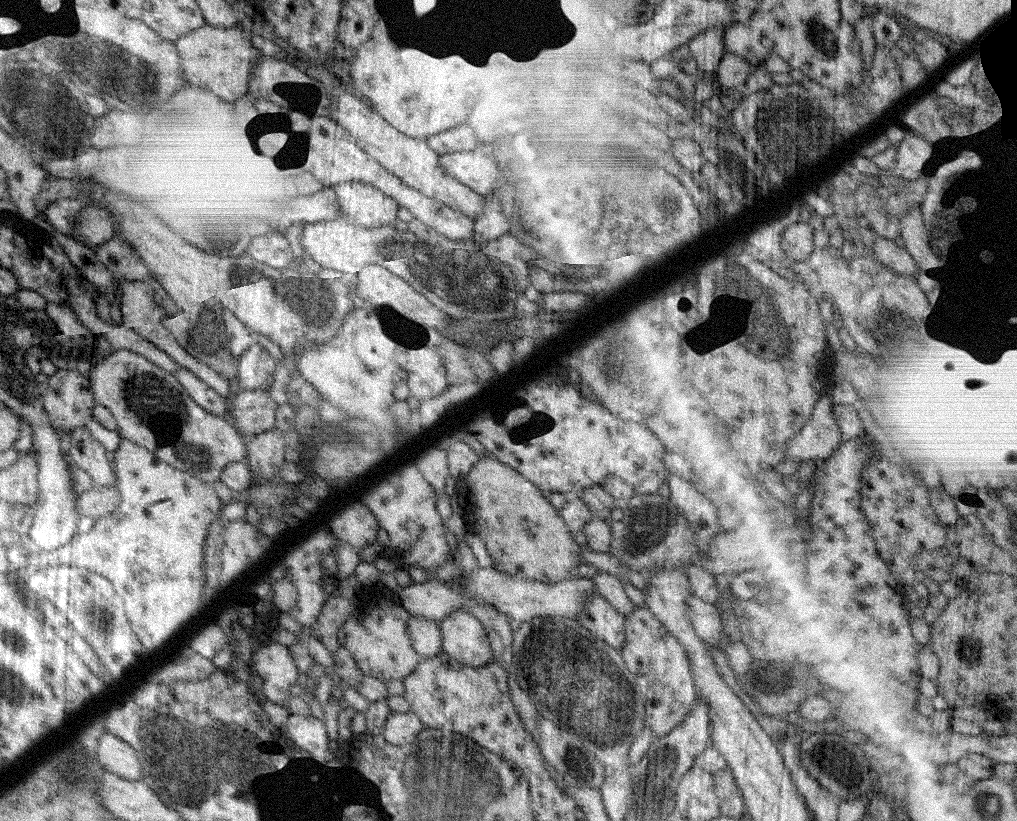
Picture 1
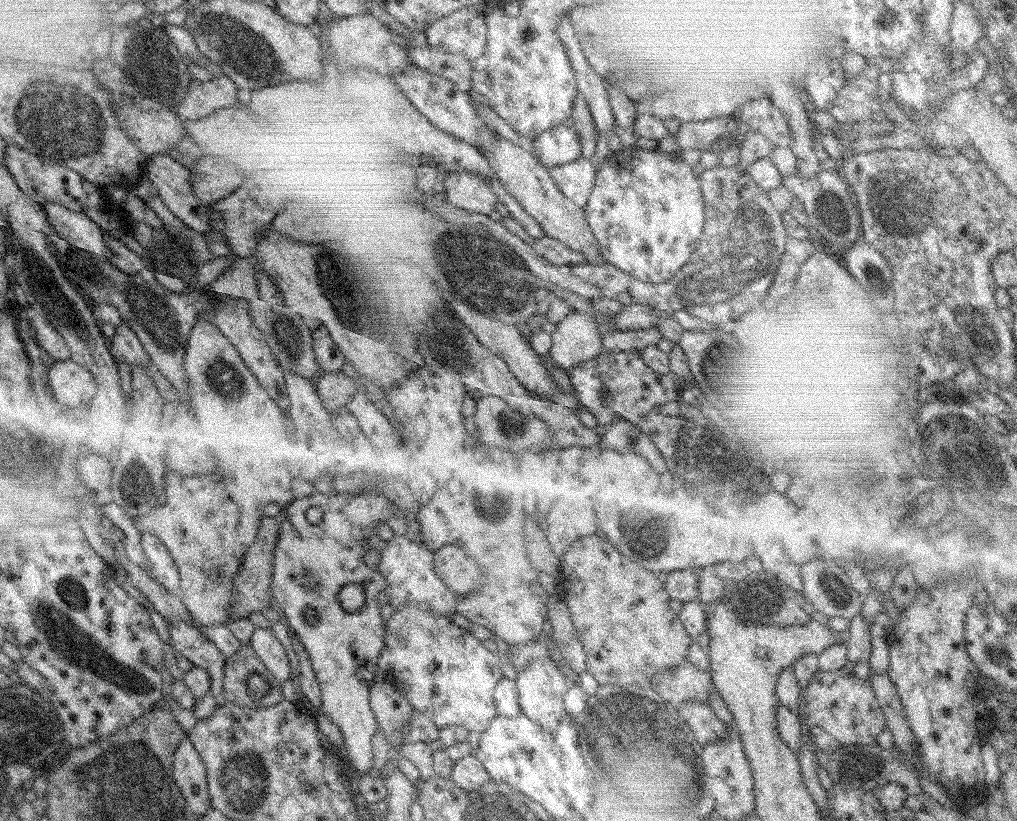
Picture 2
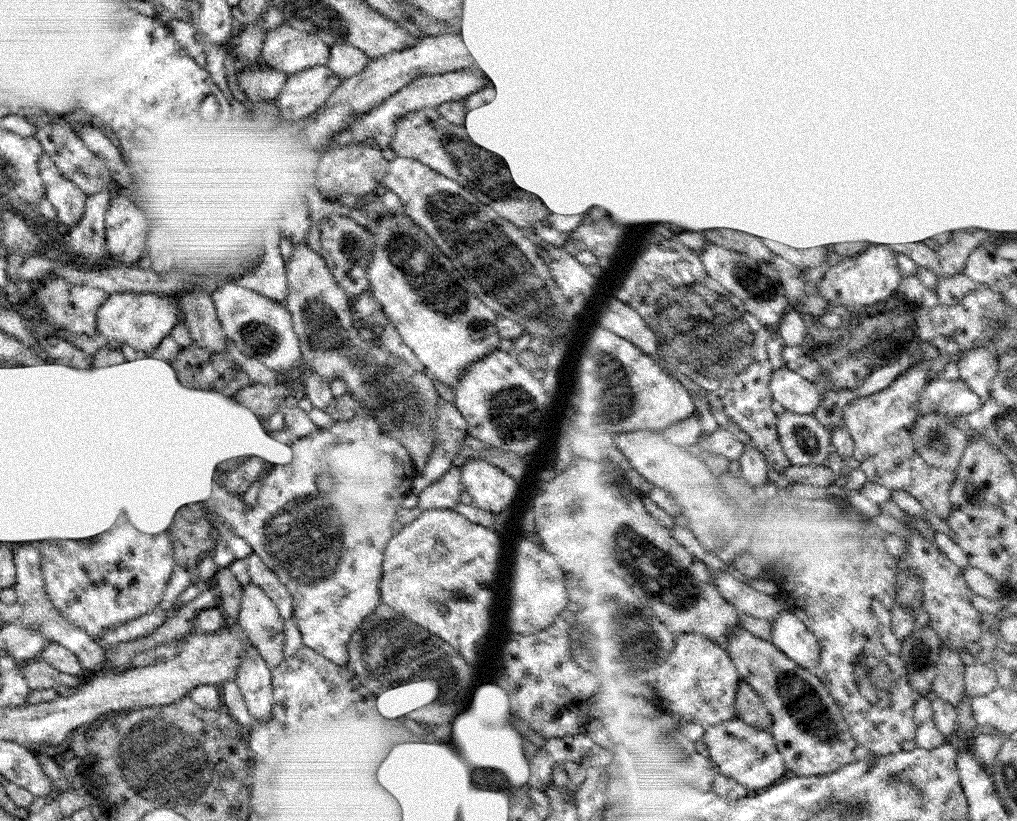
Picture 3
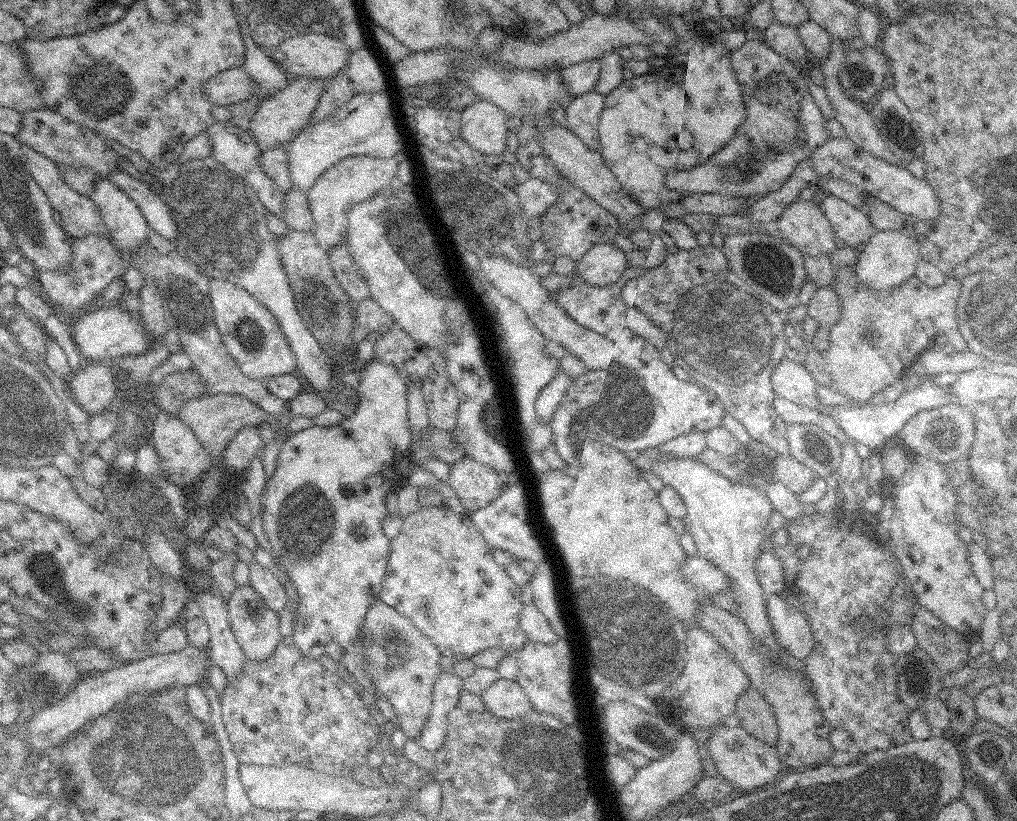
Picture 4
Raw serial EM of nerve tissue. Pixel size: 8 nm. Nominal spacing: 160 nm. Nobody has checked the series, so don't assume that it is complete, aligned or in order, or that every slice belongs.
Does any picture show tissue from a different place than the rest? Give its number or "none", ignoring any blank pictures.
none

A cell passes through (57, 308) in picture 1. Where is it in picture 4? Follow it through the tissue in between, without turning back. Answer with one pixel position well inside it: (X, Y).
(157, 215)

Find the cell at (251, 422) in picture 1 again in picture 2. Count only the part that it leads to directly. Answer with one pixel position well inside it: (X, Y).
(336, 391)

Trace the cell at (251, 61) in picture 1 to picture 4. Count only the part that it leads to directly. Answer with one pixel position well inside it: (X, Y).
(425, 20)

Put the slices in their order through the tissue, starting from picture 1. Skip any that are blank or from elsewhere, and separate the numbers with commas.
1, 2, 4, 3

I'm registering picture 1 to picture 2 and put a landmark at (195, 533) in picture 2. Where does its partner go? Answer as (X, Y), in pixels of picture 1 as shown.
(130, 560)

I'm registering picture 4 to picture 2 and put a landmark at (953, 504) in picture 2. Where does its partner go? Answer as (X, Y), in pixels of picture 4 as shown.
(961, 356)

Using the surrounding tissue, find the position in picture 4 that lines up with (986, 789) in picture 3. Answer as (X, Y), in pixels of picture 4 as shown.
(985, 784)

